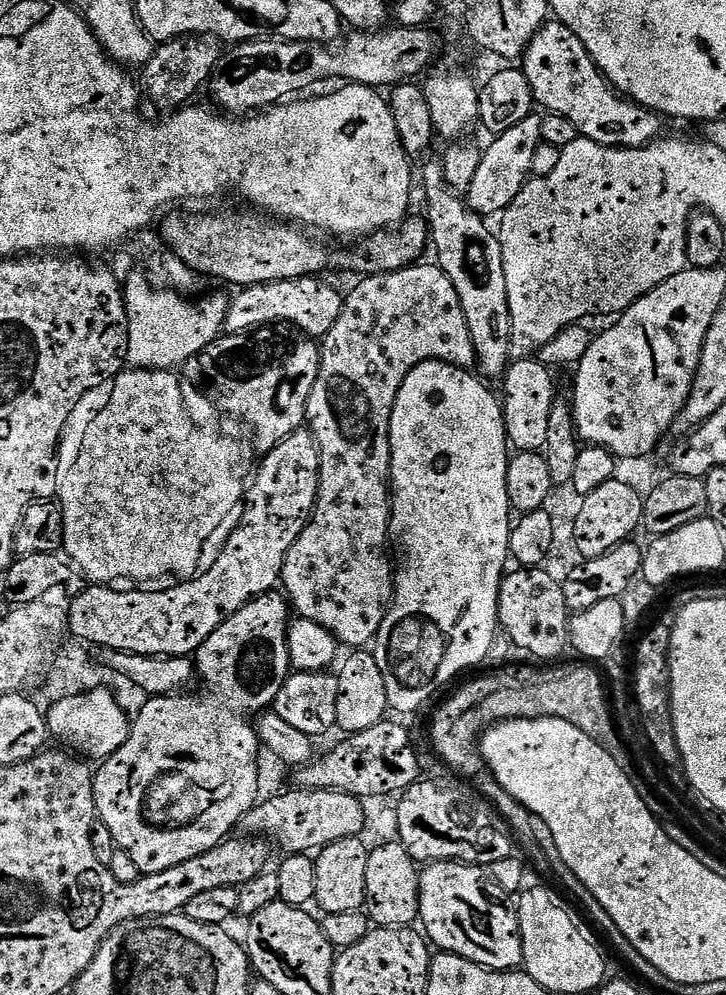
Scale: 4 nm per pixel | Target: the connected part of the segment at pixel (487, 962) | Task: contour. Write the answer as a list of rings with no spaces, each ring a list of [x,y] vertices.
[[[454,860],[429,863],[420,874],[420,914],[418,920],[421,925],[424,923],[424,928],[422,927],[423,935],[427,937],[433,945],[436,943],[438,946],[437,949],[439,949],[440,952],[452,952],[455,956],[461,956],[470,962],[481,964],[484,968],[491,968],[493,972],[516,970],[524,963],[524,955],[522,954],[522,938],[520,937],[520,914],[517,905],[514,903],[513,897],[509,895],[509,893],[504,892],[502,886],[496,884],[483,867],[475,864],[463,864]]]

